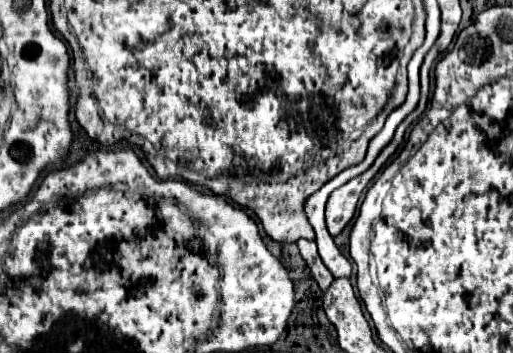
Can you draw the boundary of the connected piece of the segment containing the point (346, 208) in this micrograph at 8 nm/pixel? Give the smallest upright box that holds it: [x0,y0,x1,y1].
[326,104,422,236]

